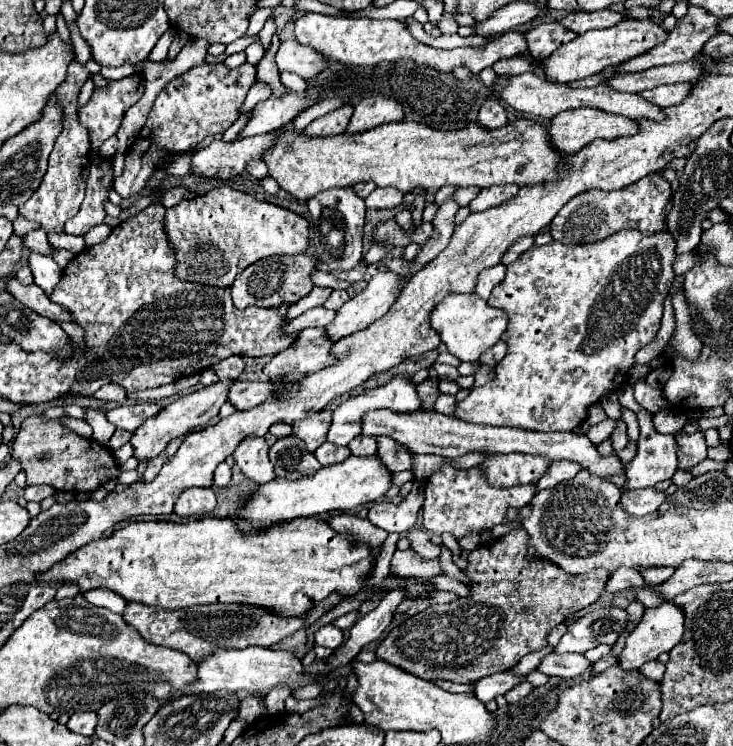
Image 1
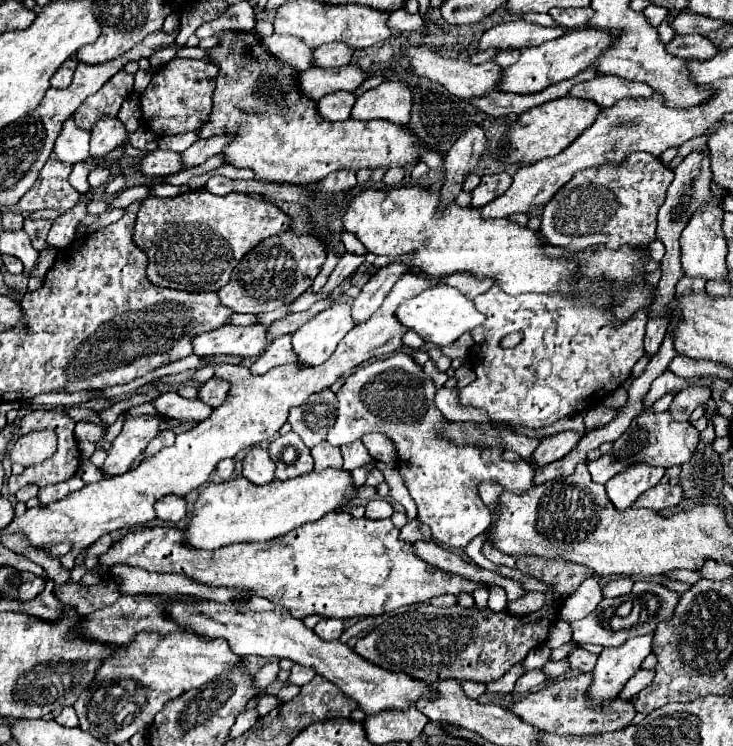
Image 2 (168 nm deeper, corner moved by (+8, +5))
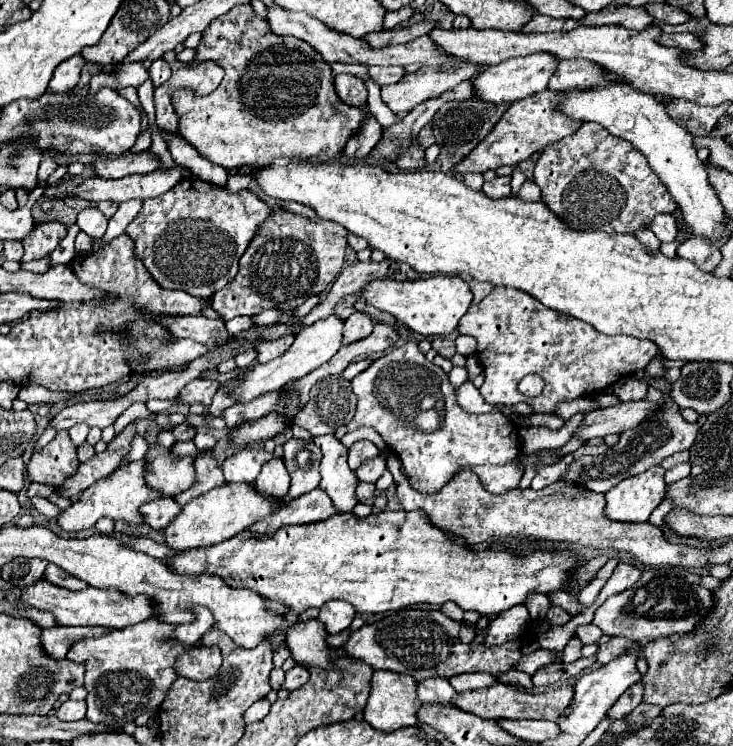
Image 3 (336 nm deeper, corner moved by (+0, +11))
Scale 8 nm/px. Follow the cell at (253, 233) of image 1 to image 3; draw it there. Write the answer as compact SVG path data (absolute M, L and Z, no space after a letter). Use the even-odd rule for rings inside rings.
M190 176L170 188L170 192L166 192L164 196L144 200L136 218L126 226L126 234L134 240L136 258L142 260L146 270L162 288L184 290L196 298L210 298L216 290L224 288L232 280L238 270L238 260L242 252L254 238L258 224L262 224L262 220L266 220L270 212L272 210L250 190L228 194L222 186L214 186L202 182L196 176Z

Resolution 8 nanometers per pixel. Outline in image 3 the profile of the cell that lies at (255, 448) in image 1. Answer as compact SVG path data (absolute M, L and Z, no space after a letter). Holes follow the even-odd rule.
M270 460L270 464L262 468L262 472L254 482L258 494L266 496L274 504L282 504L288 500L288 486L290 486L290 476L282 460Z

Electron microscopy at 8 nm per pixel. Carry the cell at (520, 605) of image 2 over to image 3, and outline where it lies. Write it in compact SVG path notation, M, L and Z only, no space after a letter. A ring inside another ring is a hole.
M558 590L558 592L550 594L550 602L552 602L554 606L564 608L570 616L580 614L580 610L582 610L582 602L580 602L576 596L572 596L572 594L564 592L564 590Z

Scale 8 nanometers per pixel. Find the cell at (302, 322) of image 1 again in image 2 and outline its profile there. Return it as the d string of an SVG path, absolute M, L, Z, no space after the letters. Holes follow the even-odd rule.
M252 324L252 326L222 326L218 330L200 334L194 338L194 354L198 356L242 356L252 358L258 356L268 342L268 328L266 324Z

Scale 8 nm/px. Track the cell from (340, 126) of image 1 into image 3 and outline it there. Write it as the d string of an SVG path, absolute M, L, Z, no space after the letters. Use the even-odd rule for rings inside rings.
M338 74L334 78L334 86L336 86L336 92L338 96L350 104L350 106L356 106L356 108L362 108L362 104L366 104L366 86L360 78L352 76L352 74Z

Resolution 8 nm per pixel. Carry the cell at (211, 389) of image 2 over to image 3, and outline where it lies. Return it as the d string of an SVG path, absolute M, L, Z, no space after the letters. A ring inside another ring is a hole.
M196 378L182 388L182 392L178 394L178 402L180 404L204 404L204 406L208 406L212 402L218 386L220 384L216 380Z

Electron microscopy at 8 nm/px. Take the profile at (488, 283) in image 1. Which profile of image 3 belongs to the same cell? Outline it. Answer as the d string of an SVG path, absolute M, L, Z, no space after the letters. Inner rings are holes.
M462 273L460 277L467 281L473 293L472 303L477 304L481 302L494 288L490 282L480 282L472 279L469 274Z

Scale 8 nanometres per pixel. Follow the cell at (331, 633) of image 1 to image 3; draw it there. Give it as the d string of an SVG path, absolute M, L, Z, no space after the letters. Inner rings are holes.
M330 600L322 604L318 622L322 622L328 634L340 634L342 630L350 628L350 622L354 620L354 616L356 616L356 610L346 600Z

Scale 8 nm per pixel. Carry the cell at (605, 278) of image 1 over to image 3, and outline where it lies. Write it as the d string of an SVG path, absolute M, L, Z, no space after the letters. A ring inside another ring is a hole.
M496 286L480 304L472 304L468 312L462 316L458 324L458 332L474 336L478 342L476 354L480 356L480 362L484 366L484 384L480 388L480 394L490 404L518 404L526 402L534 408L534 412L546 412L552 414L556 404L562 400L574 400L582 396L596 396L594 392L606 390L608 384L618 382L620 378L632 376L636 370L644 370L648 362L658 354L656 344L650 344L650 340L634 340L632 336L616 334L606 336L594 330L590 324L582 320L574 320L570 316L564 316L560 312L554 312L534 300L530 294L506 286ZM526 374L538 374L544 380L544 390L540 396L530 398L518 392L518 382Z

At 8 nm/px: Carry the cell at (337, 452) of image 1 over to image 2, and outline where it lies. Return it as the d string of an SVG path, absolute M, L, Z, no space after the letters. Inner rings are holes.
M320 442L318 446L312 448L312 458L314 458L314 468L340 468L342 466L342 452L340 448L330 446L328 442Z

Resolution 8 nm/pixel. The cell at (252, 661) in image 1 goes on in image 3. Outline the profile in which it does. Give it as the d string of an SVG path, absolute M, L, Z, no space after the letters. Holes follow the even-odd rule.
M146 620L146 622L130 626L130 628L114 630L104 636L98 636L98 638L82 638L72 644L72 648L66 654L68 660L84 662L84 666L86 666L86 672L84 672L84 688L88 692L86 718L90 718L92 722L98 722L98 724L110 724L112 728L122 728L122 722L134 720L138 714L146 712L148 708L150 710L160 708L164 696L170 690L170 684L178 678L172 664L182 652L188 650L188 648L182 648L182 644L162 642L162 636L166 636L166 632L170 632L170 628L172 628L172 624L166 624L160 620Z

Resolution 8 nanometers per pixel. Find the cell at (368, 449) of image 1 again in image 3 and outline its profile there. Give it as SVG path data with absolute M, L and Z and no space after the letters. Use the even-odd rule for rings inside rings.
M360 440L360 442L356 442L350 448L350 452L348 452L348 464L350 464L352 470L356 470L362 462L366 462L366 460L378 456L378 454L380 454L380 450L370 440Z

